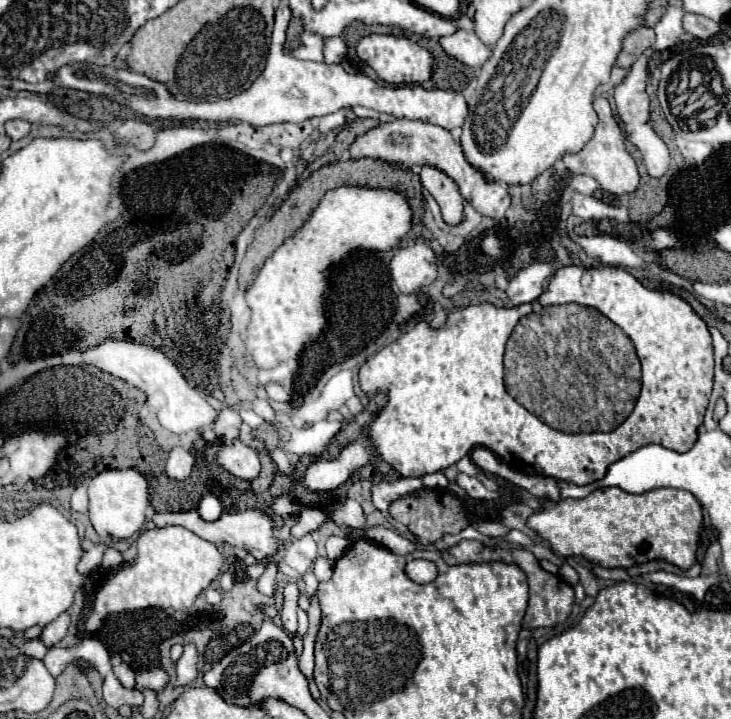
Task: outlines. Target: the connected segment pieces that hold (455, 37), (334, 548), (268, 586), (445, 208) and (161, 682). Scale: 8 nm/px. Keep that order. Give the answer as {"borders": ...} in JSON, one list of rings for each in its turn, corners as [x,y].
{"borders":[[[[458,30],[452,36],[440,38],[440,44],[446,50],[446,54],[450,54],[452,58],[458,58],[462,64],[474,66],[474,68],[482,66],[492,54],[490,46],[486,46],[476,34],[470,34],[464,30]]],[[[338,536],[328,538],[328,542],[326,542],[328,558],[330,558],[330,560],[340,558],[340,556],[342,556],[342,550],[346,550],[346,546],[350,546],[350,540],[346,540],[346,538],[338,538]]],[[[275,561],[269,562],[266,570],[260,578],[258,578],[258,590],[267,596],[274,596],[276,593],[276,574],[278,568]]],[[[424,164],[420,168],[420,180],[422,186],[436,198],[436,202],[440,204],[442,216],[448,224],[458,224],[462,220],[462,202],[464,198],[458,192],[456,182],[442,170]]],[[[154,666],[154,668],[144,668],[144,670],[136,670],[136,690],[144,692],[144,690],[152,690],[152,692],[162,692],[170,682],[170,674],[162,668],[162,666]]]]}

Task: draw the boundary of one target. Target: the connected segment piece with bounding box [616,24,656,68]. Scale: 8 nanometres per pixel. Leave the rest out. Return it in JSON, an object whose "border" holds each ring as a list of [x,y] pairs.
{"border":[[[644,24],[638,26],[624,38],[624,46],[622,46],[622,52],[616,60],[616,64],[622,68],[630,68],[638,56],[642,56],[646,50],[650,50],[654,46],[654,42],[656,42],[654,28],[644,26]]]}

